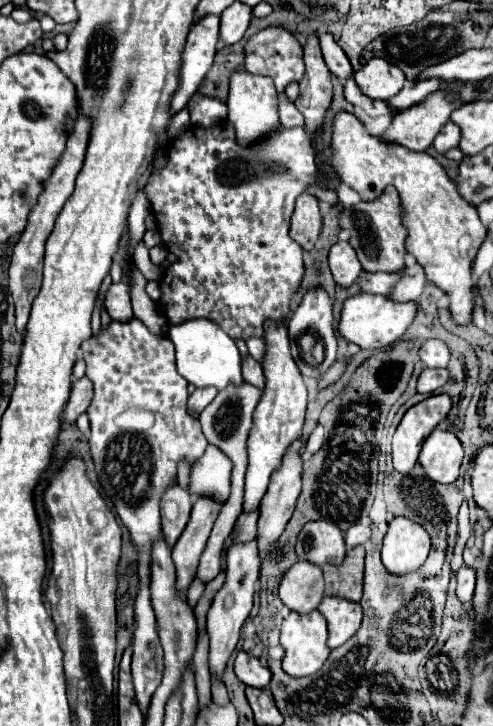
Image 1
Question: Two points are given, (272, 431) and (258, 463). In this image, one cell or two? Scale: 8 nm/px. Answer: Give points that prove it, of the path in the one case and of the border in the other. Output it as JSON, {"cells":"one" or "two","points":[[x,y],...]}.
{"cells":"one","points":[[269,447]]}

